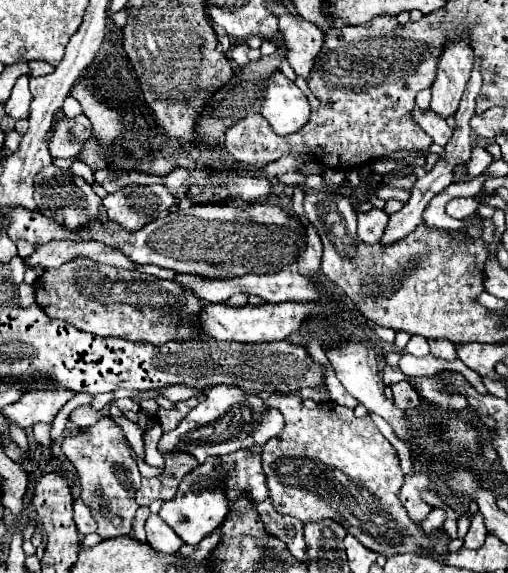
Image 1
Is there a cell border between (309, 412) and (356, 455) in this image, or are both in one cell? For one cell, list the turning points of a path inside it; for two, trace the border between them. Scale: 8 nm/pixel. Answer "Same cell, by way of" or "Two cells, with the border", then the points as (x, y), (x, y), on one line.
Same cell, by way of (335, 434)

